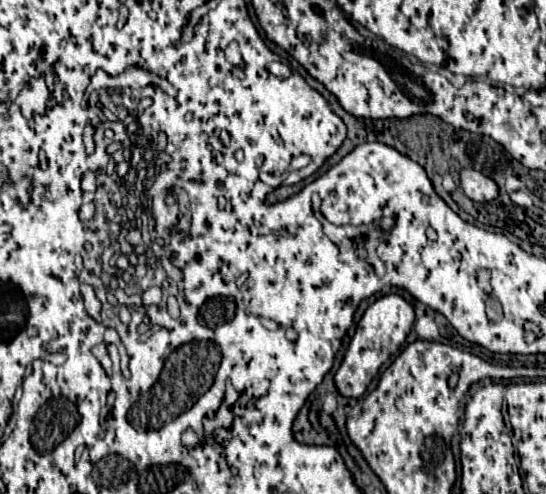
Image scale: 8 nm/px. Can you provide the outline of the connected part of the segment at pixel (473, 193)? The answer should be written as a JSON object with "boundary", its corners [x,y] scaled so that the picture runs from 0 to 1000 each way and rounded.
{"boundary":[[[870,342],[844,346],[841,362],[844,362],[844,383],[866,407],[903,407],[910,399],[910,374]]]}

